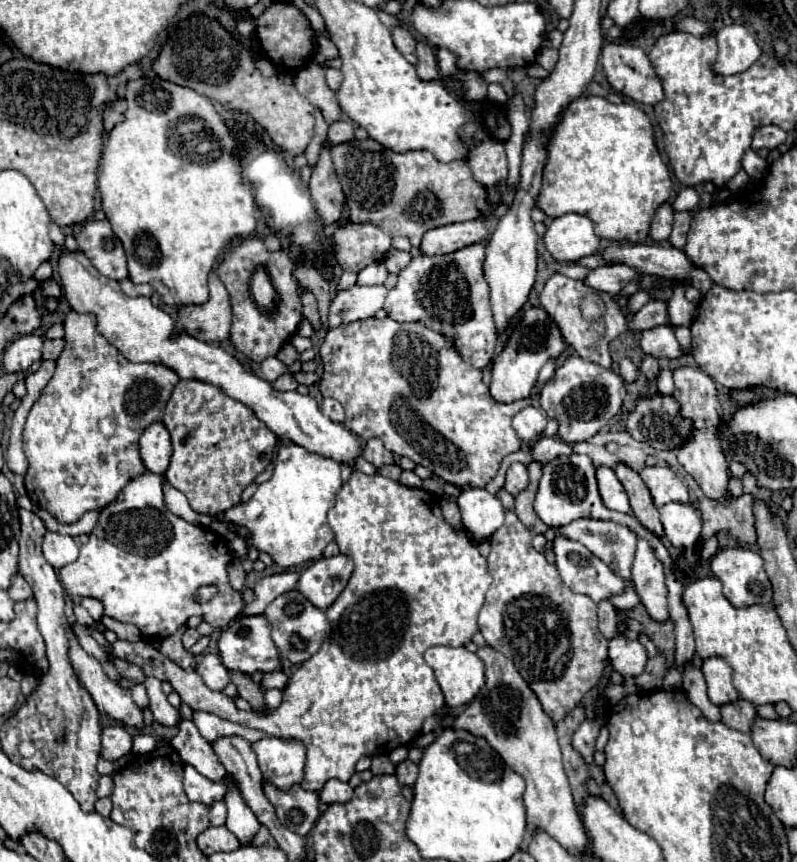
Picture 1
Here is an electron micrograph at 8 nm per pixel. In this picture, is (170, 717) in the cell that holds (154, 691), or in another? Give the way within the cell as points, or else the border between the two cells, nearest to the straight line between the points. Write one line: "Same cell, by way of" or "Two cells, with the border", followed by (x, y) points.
Same cell, by way of (163, 704)

